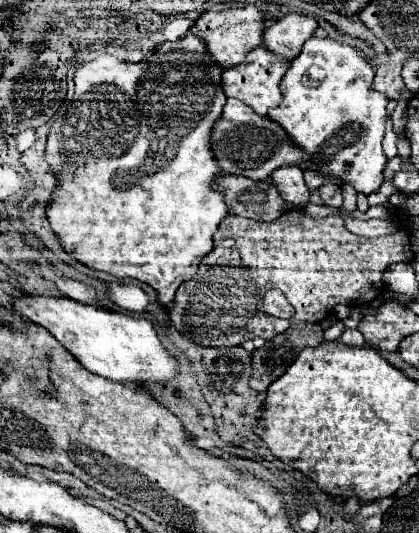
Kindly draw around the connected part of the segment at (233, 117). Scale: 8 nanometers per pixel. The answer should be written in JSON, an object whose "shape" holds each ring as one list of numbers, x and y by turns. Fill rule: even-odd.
{"shape":[[227,99,223,115,213,129,213,153,215,153,223,173,245,175,245,177,259,179,259,181,269,179,269,175,283,165,301,163,301,153,291,149,293,145,295,143,291,141,291,137,279,123,253,113,253,109,249,109,249,105,245,105,243,101,237,101,237,99],[259,129,269,129,273,135,259,135]]}

